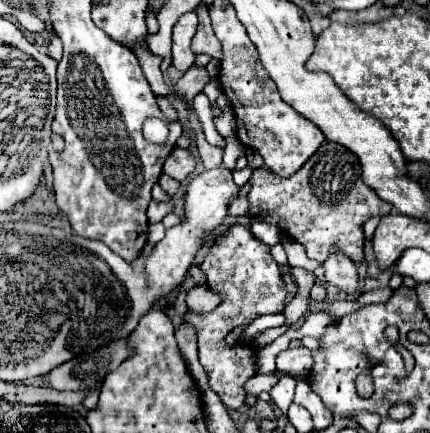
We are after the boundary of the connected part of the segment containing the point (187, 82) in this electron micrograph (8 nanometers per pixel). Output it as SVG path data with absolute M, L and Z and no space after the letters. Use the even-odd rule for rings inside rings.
M192 65L192 67L182 75L182 79L178 81L176 97L180 97L180 99L192 99L192 97L196 97L198 93L202 93L202 89L204 89L204 85L206 85L208 81L210 81L210 77L208 77L206 67Z

